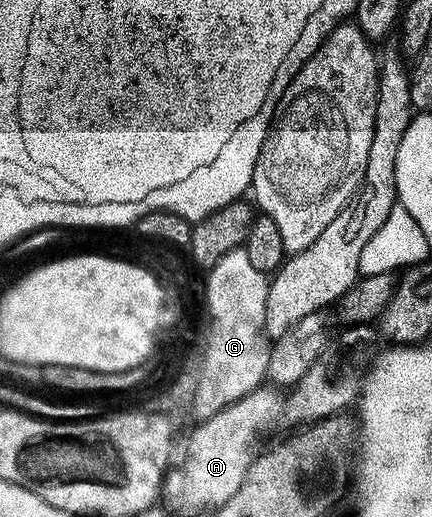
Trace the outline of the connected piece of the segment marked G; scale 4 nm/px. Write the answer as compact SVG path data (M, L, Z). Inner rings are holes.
M247 252L229 254L224 261L218 261L210 269L213 276L209 283L209 301L215 319L210 336L212 346L201 387L191 391L193 406L203 414L201 416L217 414L266 381L271 345L270 335L265 335L269 291L267 275L252 266Z

